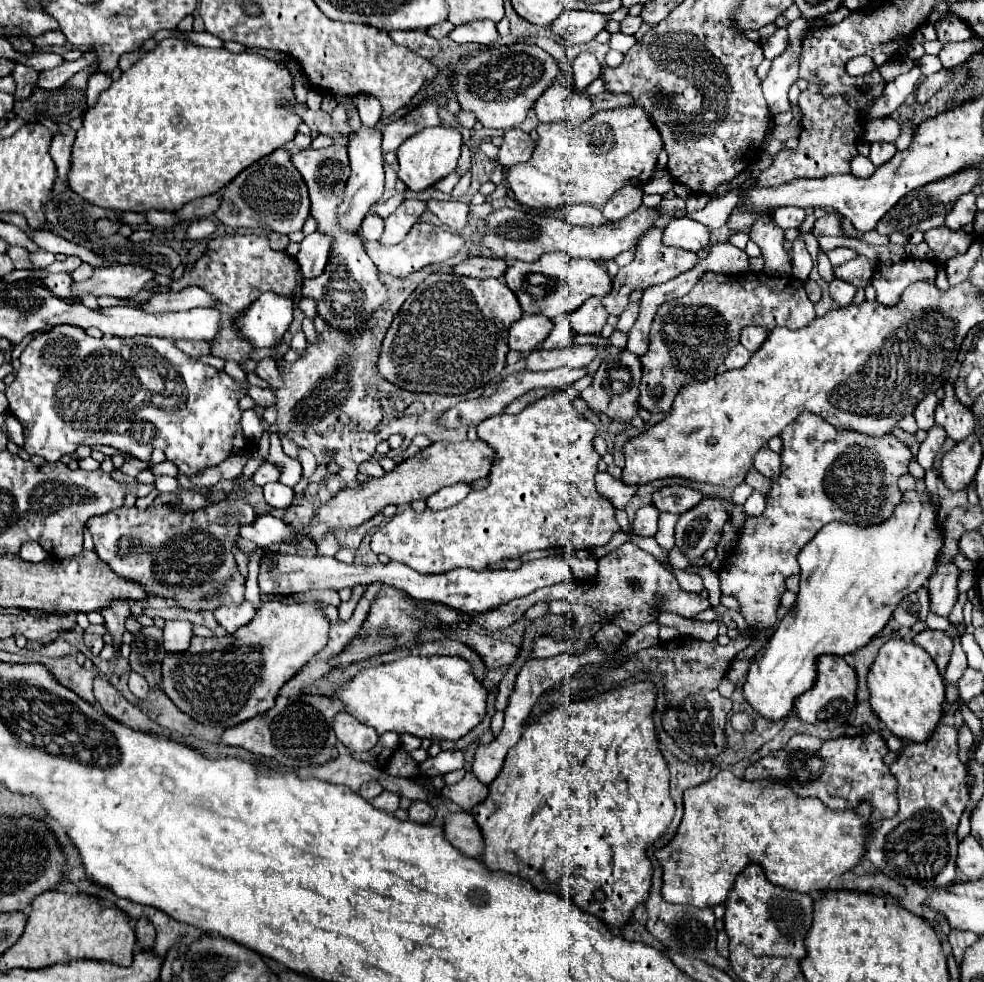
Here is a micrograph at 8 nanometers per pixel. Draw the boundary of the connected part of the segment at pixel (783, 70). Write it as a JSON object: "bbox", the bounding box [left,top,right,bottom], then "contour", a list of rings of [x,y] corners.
{"bbox":[761,19,807,119],"contour":[[[799,19],[789,23],[787,33],[789,33],[789,43],[785,53],[773,59],[773,67],[767,73],[767,77],[761,81],[763,95],[769,105],[769,119],[773,119],[781,111],[789,111],[789,99],[787,91],[789,87],[797,81],[799,73],[799,57],[801,57],[801,41],[807,31],[807,21]]]}

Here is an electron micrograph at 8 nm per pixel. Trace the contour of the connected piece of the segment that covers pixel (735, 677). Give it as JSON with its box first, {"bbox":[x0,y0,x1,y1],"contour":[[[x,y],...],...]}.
{"bbox":[727,657,751,683],"contour":[[[747,657],[747,659],[735,659],[735,661],[731,663],[731,669],[729,669],[727,677],[729,677],[733,683],[737,683],[741,677],[745,677],[745,673],[749,671],[749,665],[751,665],[751,659],[749,659],[749,657]]]}

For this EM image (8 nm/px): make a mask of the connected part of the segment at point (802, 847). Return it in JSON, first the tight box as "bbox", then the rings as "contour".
{"bbox":[655,771,867,909],"contour":[[[719,771],[707,783],[687,789],[683,803],[685,813],[675,837],[665,847],[655,849],[655,859],[663,867],[661,897],[667,903],[693,905],[699,909],[721,905],[735,885],[735,877],[749,863],[761,865],[767,879],[777,887],[803,893],[825,891],[833,879],[851,871],[865,855],[867,803],[861,803],[857,811],[833,811],[817,799],[797,799],[797,795],[789,795],[789,787],[781,787],[781,783],[753,783],[735,777],[731,771]]]}

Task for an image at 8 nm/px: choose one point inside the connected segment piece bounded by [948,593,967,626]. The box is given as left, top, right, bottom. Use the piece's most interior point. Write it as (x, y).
(956, 616)

